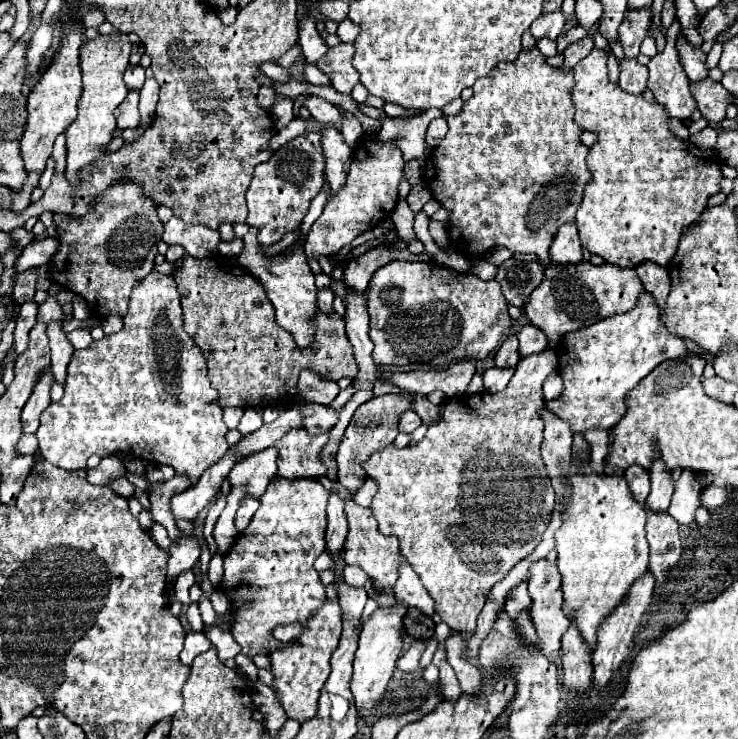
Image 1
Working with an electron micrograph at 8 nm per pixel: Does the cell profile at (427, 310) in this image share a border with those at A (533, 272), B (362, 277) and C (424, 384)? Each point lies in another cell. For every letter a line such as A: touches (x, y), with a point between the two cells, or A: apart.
A: touches (501, 290)
B: touches (395, 260)
C: touches (445, 366)

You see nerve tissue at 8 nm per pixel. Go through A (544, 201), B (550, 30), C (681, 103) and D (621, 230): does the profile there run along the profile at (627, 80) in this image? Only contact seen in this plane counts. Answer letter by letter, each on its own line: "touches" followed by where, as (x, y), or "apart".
A: apart
B: apart
C: touches (648, 75)
D: touches (627, 91)

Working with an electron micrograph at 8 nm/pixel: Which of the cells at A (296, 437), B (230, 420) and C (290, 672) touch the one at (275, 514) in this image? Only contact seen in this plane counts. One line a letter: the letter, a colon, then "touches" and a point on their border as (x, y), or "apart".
A: touches (295, 477)
B: apart
C: touches (292, 624)

